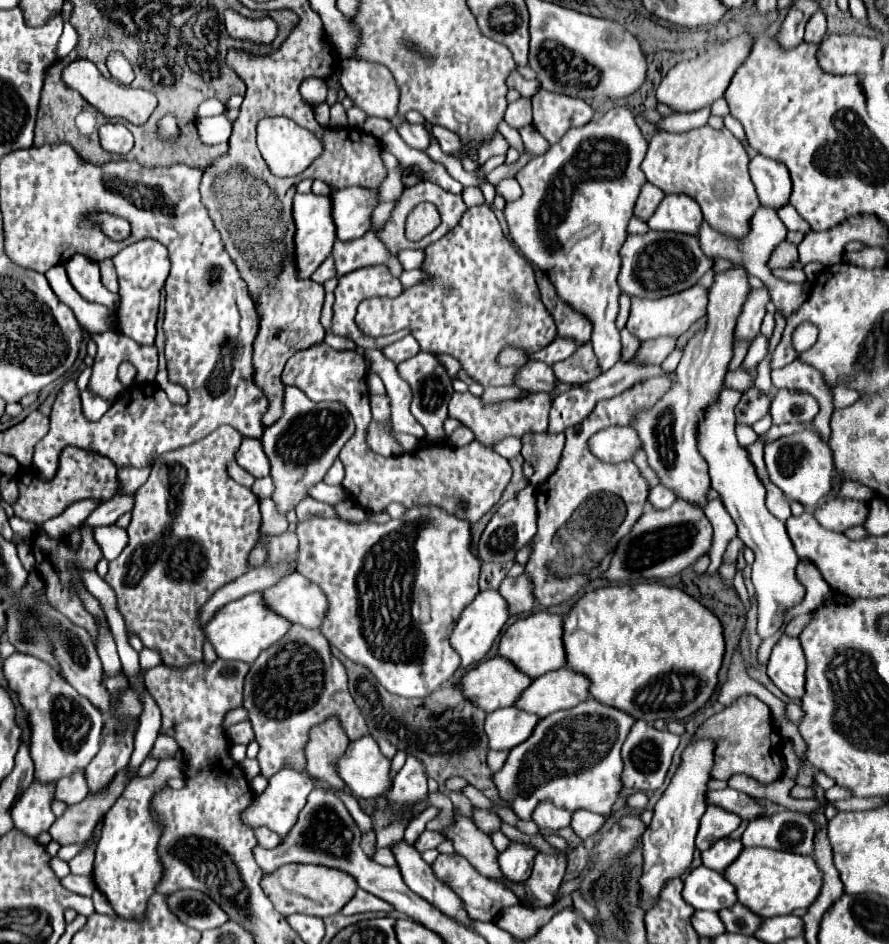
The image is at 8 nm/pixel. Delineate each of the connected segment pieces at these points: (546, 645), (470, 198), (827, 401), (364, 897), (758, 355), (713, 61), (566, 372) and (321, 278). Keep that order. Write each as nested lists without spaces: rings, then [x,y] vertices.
[[[535,612],[525,618],[519,618],[501,636],[499,656],[511,660],[521,672],[525,672],[531,678],[539,678],[545,672],[567,666],[567,654],[563,646],[563,616],[549,612]]]
[[[465,188],[465,190],[463,190],[463,200],[465,200],[465,204],[467,204],[469,208],[471,208],[471,206],[479,206],[479,204],[485,202],[481,190],[477,190],[477,188]]]
[[[795,360],[785,368],[771,370],[771,382],[773,382],[775,388],[797,386],[797,390],[811,392],[817,398],[817,402],[821,406],[821,412],[819,412],[819,418],[813,420],[813,426],[819,432],[819,436],[829,442],[829,434],[831,434],[829,418],[831,418],[831,412],[833,412],[833,404],[831,404],[831,390],[827,388],[823,376],[815,368],[807,366],[805,362]]]
[[[361,888],[357,890],[357,894],[345,904],[345,908],[341,910],[343,916],[353,916],[353,914],[361,914],[361,912],[385,912],[389,914],[393,908],[391,904],[379,900],[377,896],[371,896],[369,892],[363,892]]]
[[[759,334],[759,338],[755,340],[755,344],[749,348],[749,352],[747,352],[745,360],[743,360],[743,366],[745,366],[745,368],[753,368],[753,366],[757,366],[757,364],[765,358],[765,354],[767,354],[767,346],[769,346],[769,340],[763,338],[763,334]]]
[[[739,36],[735,40],[729,40],[721,46],[711,48],[709,52],[697,56],[695,60],[679,62],[677,66],[673,66],[669,70],[669,74],[663,78],[661,86],[657,88],[657,100],[679,114],[687,114],[687,112],[695,112],[705,106],[711,106],[717,98],[721,98],[725,94],[727,84],[731,82],[735,70],[747,58],[751,44],[753,44],[751,36]]]
[[[589,344],[579,346],[579,350],[575,350],[575,354],[571,354],[567,360],[555,364],[553,372],[565,384],[585,384],[601,374]]]
[[[329,256],[317,270],[315,270],[315,274],[311,276],[311,280],[315,280],[315,282],[319,282],[319,284],[323,284],[325,280],[329,280],[329,278],[333,278],[337,272],[335,272],[335,260]]]

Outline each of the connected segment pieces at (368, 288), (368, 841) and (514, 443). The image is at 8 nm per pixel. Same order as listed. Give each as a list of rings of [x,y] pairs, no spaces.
[[[371,266],[371,268],[361,268],[361,270],[355,270],[355,272],[349,272],[345,276],[339,278],[339,286],[335,288],[335,304],[333,304],[333,320],[331,320],[331,332],[333,334],[339,334],[339,336],[347,336],[351,338],[359,348],[385,348],[387,344],[393,344],[401,338],[405,338],[409,332],[407,330],[399,330],[397,334],[391,334],[391,336],[385,336],[385,338],[369,338],[365,336],[361,330],[355,330],[355,312],[357,312],[357,306],[367,300],[367,298],[373,298],[373,296],[387,296],[387,298],[393,298],[393,296],[399,296],[399,294],[393,294],[393,288],[399,286],[399,294],[403,292],[403,286],[401,282],[389,274],[389,270],[385,266]]]
[[[371,831],[367,834],[362,834],[361,838],[361,848],[365,852],[365,854],[372,859],[372,856],[375,851],[375,843],[376,843],[376,838],[375,838],[375,833],[374,831]]]
[[[505,436],[505,440],[499,442],[499,444],[495,444],[493,450],[497,454],[505,456],[505,458],[513,458],[513,456],[517,456],[521,452],[521,442],[515,436]]]

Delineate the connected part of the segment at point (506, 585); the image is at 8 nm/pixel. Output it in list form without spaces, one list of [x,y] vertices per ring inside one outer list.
[[[521,574],[519,578],[505,578],[497,590],[507,600],[511,616],[531,612],[535,606],[533,584],[527,580],[525,574]]]

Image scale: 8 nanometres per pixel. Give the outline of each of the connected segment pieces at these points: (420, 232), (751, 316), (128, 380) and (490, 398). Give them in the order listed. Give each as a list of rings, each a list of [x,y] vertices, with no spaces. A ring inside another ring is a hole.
[[[427,202],[417,204],[413,208],[413,214],[409,214],[409,218],[407,218],[405,234],[409,240],[421,240],[431,230],[435,230],[435,226],[439,226],[439,222],[441,222],[441,218],[433,204],[427,204]]]
[[[767,288],[751,290],[751,294],[743,306],[743,312],[737,320],[735,340],[747,340],[751,344],[757,338],[761,320],[765,316],[765,304],[767,302],[769,302],[769,290]]]
[[[123,362],[119,366],[119,380],[121,380],[121,384],[123,386],[131,386],[133,378],[135,378],[135,366],[129,364],[129,362]]]
[[[516,384],[511,386],[490,386],[484,390],[481,398],[486,403],[495,403],[506,399],[515,399],[521,394],[528,395],[529,391],[519,388]]]

